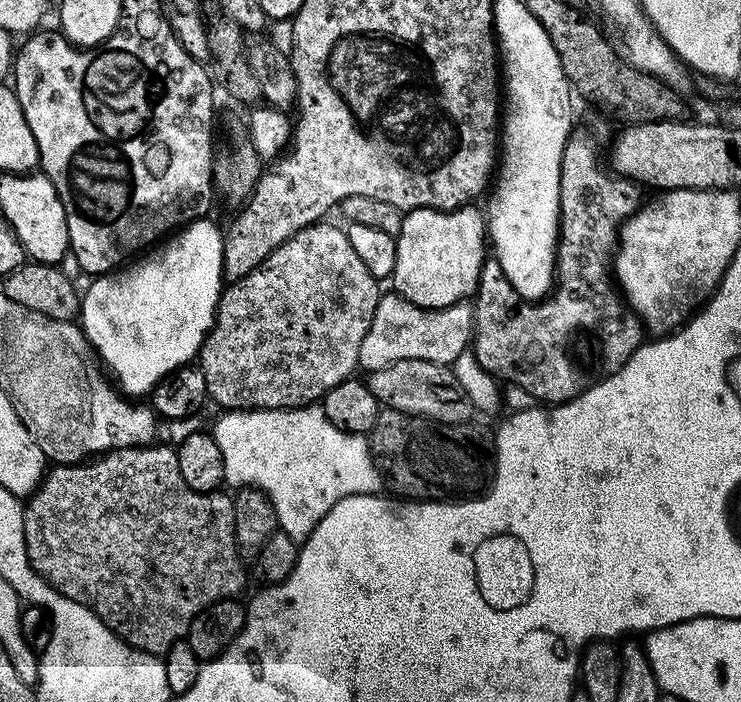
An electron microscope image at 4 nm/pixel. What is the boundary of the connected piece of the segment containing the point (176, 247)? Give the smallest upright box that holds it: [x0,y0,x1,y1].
[78,218,225,397]

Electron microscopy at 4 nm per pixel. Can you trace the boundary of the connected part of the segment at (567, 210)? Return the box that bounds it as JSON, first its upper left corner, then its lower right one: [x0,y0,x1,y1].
[470,127,646,405]

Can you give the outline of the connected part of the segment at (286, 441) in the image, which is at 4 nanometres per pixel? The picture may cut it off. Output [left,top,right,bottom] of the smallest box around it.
[210,406,382,546]

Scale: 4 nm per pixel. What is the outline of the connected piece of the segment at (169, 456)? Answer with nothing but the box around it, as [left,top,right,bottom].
[24,442,248,657]

